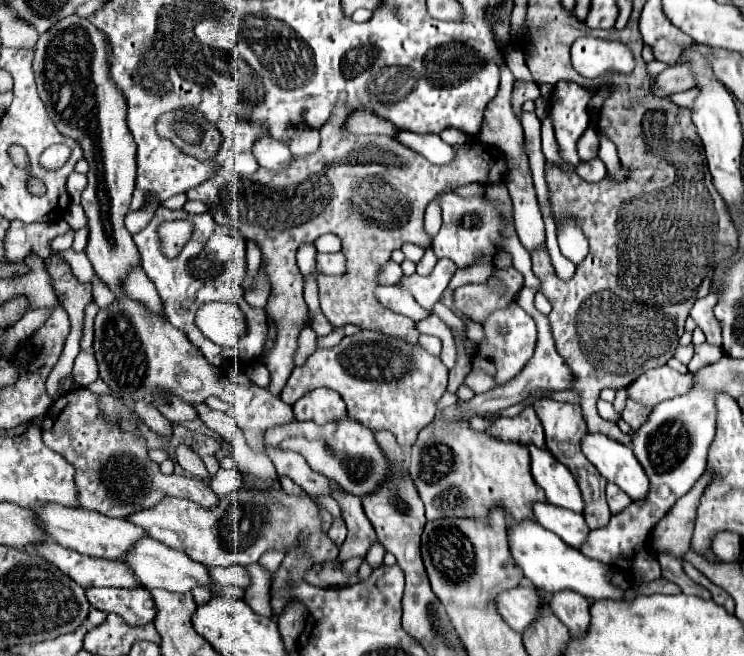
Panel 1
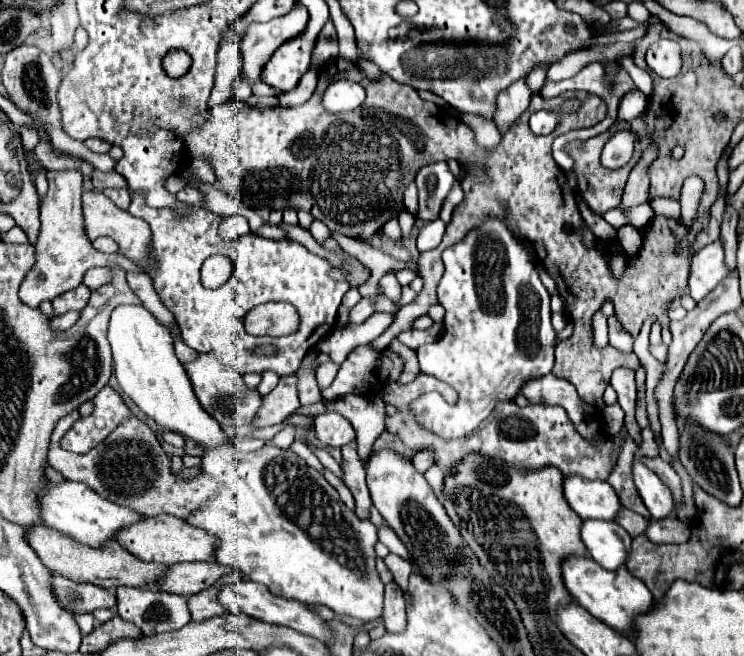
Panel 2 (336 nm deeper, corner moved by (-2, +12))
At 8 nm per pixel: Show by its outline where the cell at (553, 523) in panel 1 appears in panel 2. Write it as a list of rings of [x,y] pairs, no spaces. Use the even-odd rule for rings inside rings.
[[[585,520],[581,526],[581,540],[589,556],[605,570],[623,566],[631,548],[631,536],[615,522]]]

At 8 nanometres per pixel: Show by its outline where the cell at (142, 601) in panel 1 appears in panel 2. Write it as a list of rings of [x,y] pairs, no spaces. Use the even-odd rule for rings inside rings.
[[[127,586],[117,588],[117,608],[119,608],[119,616],[135,624],[145,636],[181,630],[185,624],[191,622],[191,612],[183,596],[169,594],[169,592],[157,592],[149,588],[127,588]]]

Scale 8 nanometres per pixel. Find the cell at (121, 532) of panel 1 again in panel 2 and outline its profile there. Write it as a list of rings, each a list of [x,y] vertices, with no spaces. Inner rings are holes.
[[[161,514],[153,518],[143,518],[141,522],[125,528],[119,534],[119,544],[143,562],[159,562],[165,566],[179,562],[211,562],[215,558],[217,538],[209,536],[203,528],[187,524],[183,518]]]

